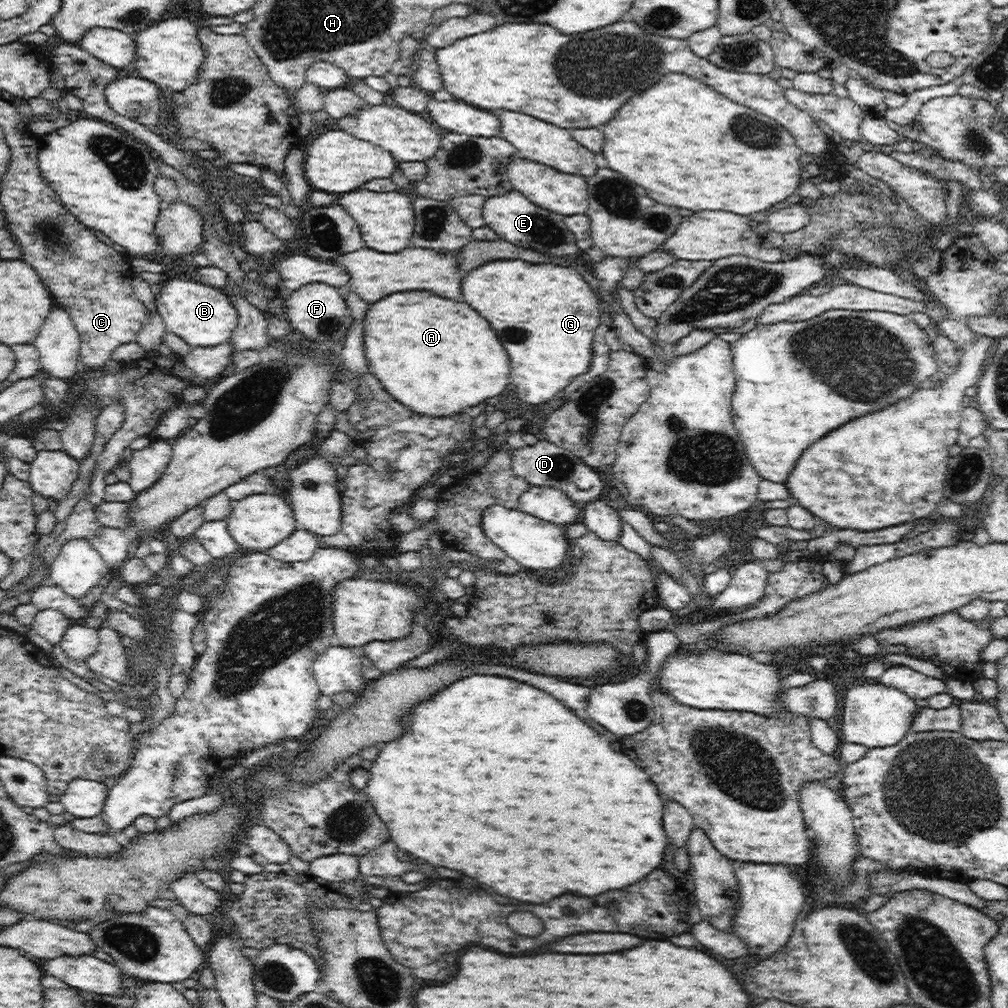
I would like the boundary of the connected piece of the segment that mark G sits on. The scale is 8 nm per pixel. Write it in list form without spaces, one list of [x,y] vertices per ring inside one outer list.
[[[496,260],[472,270],[462,280],[462,294],[466,304],[480,312],[500,336],[510,362],[510,380],[516,384],[519,398],[528,404],[542,404],[556,398],[556,393],[584,374],[592,360],[592,334],[600,324],[598,296],[574,270],[558,264],[528,264],[524,260]]]

